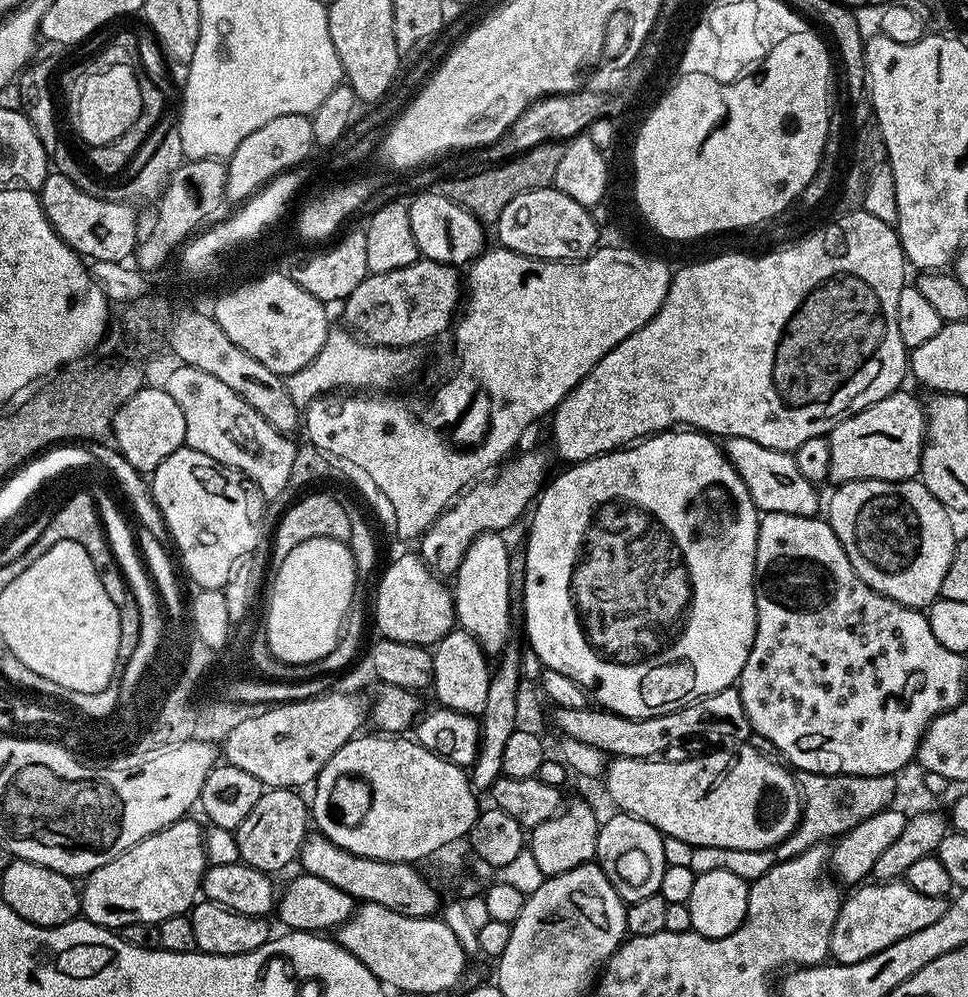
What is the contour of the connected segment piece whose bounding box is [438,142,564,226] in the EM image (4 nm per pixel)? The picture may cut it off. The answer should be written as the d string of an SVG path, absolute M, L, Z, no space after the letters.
M563 143L539 144L526 150L521 156L515 156L513 160L506 160L468 175L459 174L460 176L454 177L453 180L444 180L438 185L438 191L447 200L452 200L470 214L474 214L485 225L492 226L502 214L502 210L506 210L510 198L518 198L518 194L555 185L558 161L561 160L563 153Z

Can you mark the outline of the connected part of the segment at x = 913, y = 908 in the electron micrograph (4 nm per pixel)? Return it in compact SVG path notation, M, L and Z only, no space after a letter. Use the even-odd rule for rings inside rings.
M903 879L885 880L883 882L864 882L855 890L849 891L846 899L841 903L840 912L836 915L834 930L832 931L831 959L837 964L853 964L862 962L862 958L870 958L886 946L894 946L906 934L914 934L914 930L923 930L924 927L938 922L942 918L946 907L945 898L926 898L926 894L918 894L910 885L904 883Z

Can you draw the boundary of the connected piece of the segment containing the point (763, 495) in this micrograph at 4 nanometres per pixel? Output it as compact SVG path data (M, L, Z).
M729 436L727 439L723 441L722 447L724 449L724 455L728 457L728 461L732 463L734 466L734 470L738 470L738 474L742 478L742 482L746 482L746 490L750 490L750 498L754 498L754 502L756 503L757 509L761 513L765 512L777 512L778 514L794 514L795 516L816 516L818 510L816 507L821 507L822 504L822 496L820 500L820 496L818 493L817 485L811 484L810 482L806 482L806 478L800 471L798 471L798 462L796 461L795 455L791 452L779 452L778 450L770 450L766 446L758 446L758 442L754 442L750 438L738 438L737 436Z

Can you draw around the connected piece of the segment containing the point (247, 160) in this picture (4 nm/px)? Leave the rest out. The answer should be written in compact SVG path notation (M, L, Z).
M282 114L278 118L270 118L270 122L266 122L266 126L258 126L254 134L246 134L246 138L238 142L234 154L227 157L224 200L243 202L250 199L276 176L303 165L312 148L314 149L314 130L308 116Z

